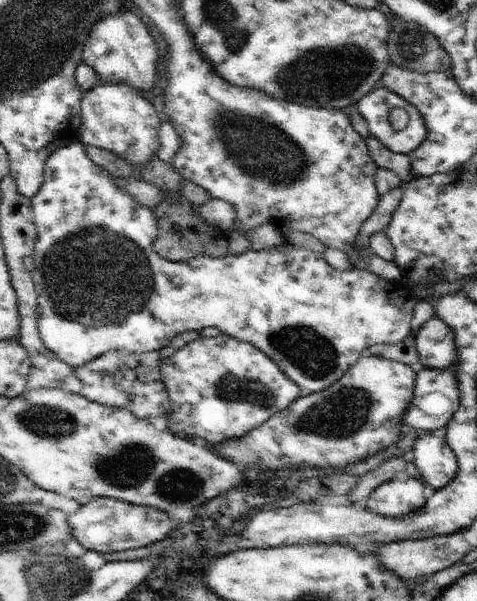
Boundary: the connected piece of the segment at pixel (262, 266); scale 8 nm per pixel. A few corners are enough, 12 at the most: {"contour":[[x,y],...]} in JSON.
{"contour":[[82,143],[30,200],[73,368],[217,327],[304,391],[418,297],[292,244],[171,262]]}

